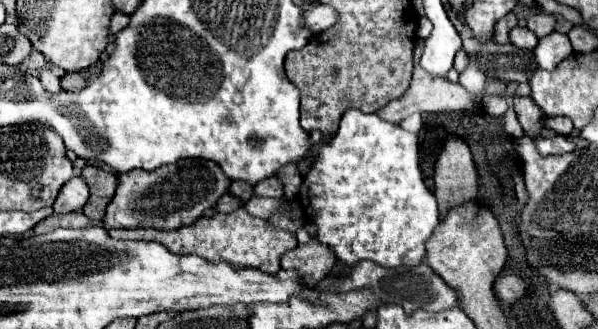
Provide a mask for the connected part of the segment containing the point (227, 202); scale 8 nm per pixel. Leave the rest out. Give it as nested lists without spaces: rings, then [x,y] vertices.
[[[227,192],[227,194],[223,194],[223,198],[219,198],[219,202],[217,202],[215,208],[217,208],[219,212],[235,212],[235,210],[241,208],[241,206],[243,206],[243,202],[239,202],[233,194]]]

